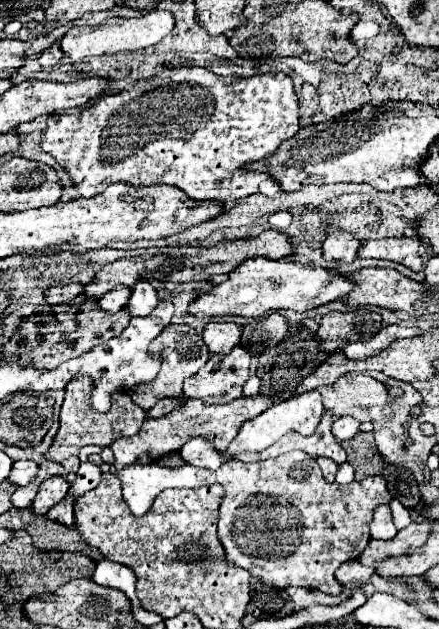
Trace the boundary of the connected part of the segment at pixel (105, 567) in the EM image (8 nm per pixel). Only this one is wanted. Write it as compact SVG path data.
M107 559L99 561L91 579L101 587L123 591L131 601L137 599L137 595L135 595L135 575L129 567L125 567L121 563L113 563L113 561L107 561Z

